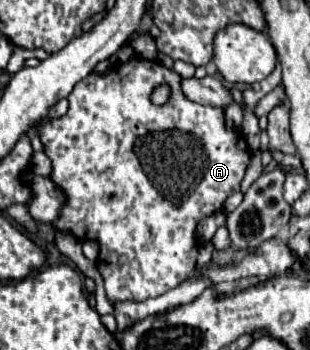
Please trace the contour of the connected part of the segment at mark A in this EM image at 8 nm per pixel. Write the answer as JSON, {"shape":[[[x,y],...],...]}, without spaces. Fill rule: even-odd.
{"shape":[[[133,56],[121,70],[119,68],[111,68],[105,74],[89,74],[87,80],[81,80],[75,84],[73,92],[69,94],[69,110],[65,116],[55,118],[47,124],[41,126],[39,130],[39,138],[45,144],[45,154],[51,158],[53,162],[53,172],[51,172],[51,180],[65,192],[67,202],[63,204],[61,210],[61,218],[53,224],[55,230],[67,230],[71,232],[75,238],[79,240],[97,240],[101,246],[99,258],[97,258],[97,268],[103,276],[105,282],[105,290],[107,290],[107,298],[109,302],[117,302],[117,300],[145,300],[145,298],[153,298],[159,294],[165,294],[167,290],[173,290],[175,286],[179,286],[179,282],[187,280],[191,276],[191,272],[197,266],[197,236],[195,236],[195,226],[199,220],[203,220],[205,216],[211,216],[213,212],[223,210],[223,204],[227,200],[227,196],[231,196],[233,192],[239,190],[241,180],[245,176],[245,170],[249,166],[249,146],[245,142],[245,138],[241,138],[241,134],[237,136],[235,132],[225,128],[225,118],[223,118],[223,110],[221,108],[213,108],[213,106],[201,106],[191,102],[183,92],[181,92],[181,76],[175,70],[169,70],[165,66],[161,66],[157,60],[145,60],[141,56]],[[159,84],[169,84],[171,86],[171,98],[167,104],[163,106],[155,106],[149,100],[149,94],[155,86]]]}

